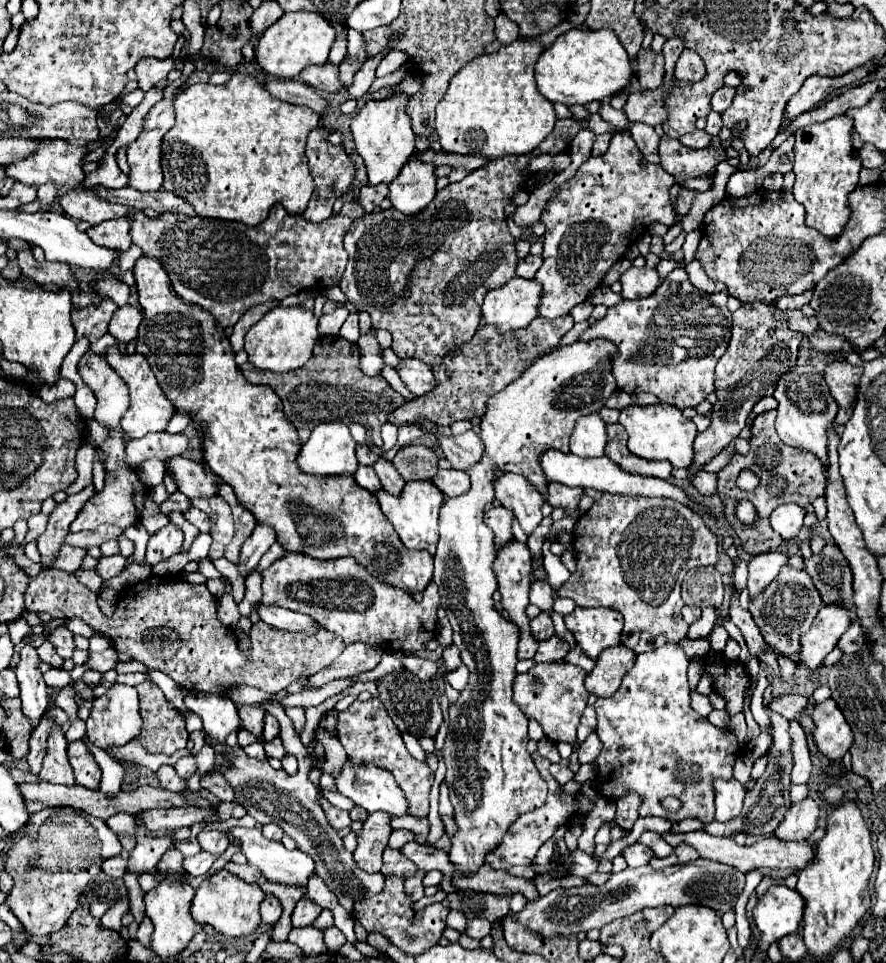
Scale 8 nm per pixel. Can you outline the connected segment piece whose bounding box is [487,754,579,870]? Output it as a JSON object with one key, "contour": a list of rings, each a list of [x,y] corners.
{"contour":[[[533,754],[533,764],[537,766],[543,780],[549,784],[547,802],[543,804],[543,808],[535,808],[535,812],[525,812],[523,816],[519,816],[519,820],[515,820],[515,824],[511,824],[511,828],[507,830],[507,836],[503,836],[499,848],[493,848],[491,852],[487,852],[487,864],[495,870],[507,870],[509,866],[515,866],[515,864],[523,864],[523,866],[533,864],[533,860],[537,856],[537,850],[543,846],[545,840],[549,840],[553,836],[555,828],[559,824],[565,824],[567,820],[573,818],[573,814],[579,812],[579,804],[577,804],[575,796],[565,796],[565,798],[559,796],[559,784],[549,774],[551,762],[543,756],[539,756],[539,754]]]}

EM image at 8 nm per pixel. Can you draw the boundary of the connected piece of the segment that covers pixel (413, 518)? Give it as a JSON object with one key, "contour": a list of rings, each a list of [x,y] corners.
{"contour":[[[411,480],[403,486],[403,492],[399,496],[391,496],[383,488],[379,488],[375,492],[375,496],[381,504],[383,514],[393,524],[395,532],[399,534],[401,542],[407,548],[413,548],[413,550],[427,548],[431,554],[435,554],[435,546],[439,540],[439,510],[445,502],[443,492],[439,492],[439,488],[435,488],[435,484],[431,484],[429,480]]]}

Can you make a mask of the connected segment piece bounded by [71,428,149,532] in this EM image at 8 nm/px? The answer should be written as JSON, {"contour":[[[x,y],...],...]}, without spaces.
{"contour":[[[109,430],[109,438],[105,444],[101,446],[107,452],[107,480],[105,480],[105,488],[95,494],[85,506],[83,512],[79,512],[79,516],[73,520],[71,524],[71,532],[81,532],[81,530],[95,530],[101,524],[113,524],[119,528],[127,528],[133,526],[141,520],[143,516],[143,508],[145,508],[145,500],[149,496],[149,488],[139,480],[137,472],[133,472],[133,468],[129,470],[124,463],[121,463],[121,452],[125,450],[125,438],[123,430]]]}

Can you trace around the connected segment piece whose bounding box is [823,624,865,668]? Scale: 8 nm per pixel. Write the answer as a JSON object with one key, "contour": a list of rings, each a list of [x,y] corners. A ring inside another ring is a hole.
{"contour":[[[851,626],[847,628],[847,632],[841,636],[837,648],[823,660],[823,666],[833,666],[835,662],[839,662],[839,658],[843,654],[851,654],[851,652],[859,652],[861,648],[865,646],[865,636],[863,636],[863,630],[859,626]]]}

